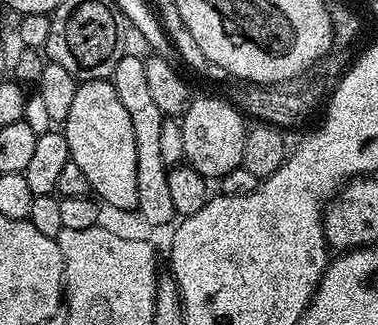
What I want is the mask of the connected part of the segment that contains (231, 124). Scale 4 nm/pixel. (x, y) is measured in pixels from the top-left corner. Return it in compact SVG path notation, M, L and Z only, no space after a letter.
M192 98L187 112L181 117L181 141L186 166L192 167L209 181L217 181L225 177L225 173L233 173L233 169L243 165L247 129L248 124L243 123L242 113L233 104L223 99Z

